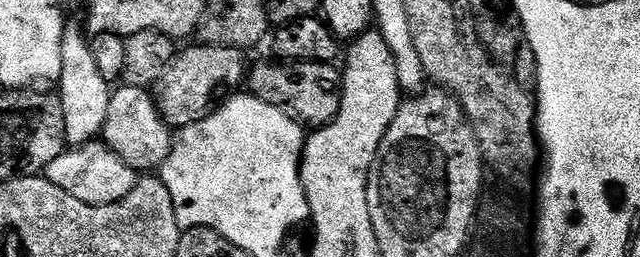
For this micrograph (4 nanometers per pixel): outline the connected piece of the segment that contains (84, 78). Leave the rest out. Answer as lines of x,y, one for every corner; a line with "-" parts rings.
68,27
63,33
61,74
57,81
57,87
60,88
57,95
65,118
65,136
71,146
92,143
102,133
113,91
112,85
105,78
101,78
101,70
97,70
97,58
93,54
88,37
83,37
84,29
80,28

